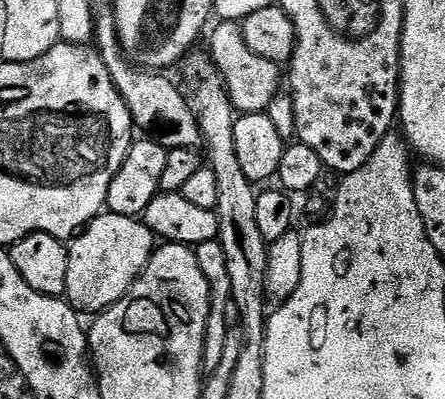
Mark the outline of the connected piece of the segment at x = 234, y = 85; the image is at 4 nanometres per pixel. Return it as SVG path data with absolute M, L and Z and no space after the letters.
M217 20L211 26L211 33L212 38L209 39L206 49L222 75L224 86L228 88L233 110L237 114L267 113L270 103L274 103L274 99L282 93L281 66L275 65L270 59L262 59L262 55L254 55L254 51L246 47L246 39L237 22Z

